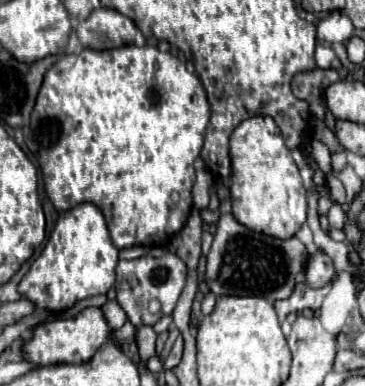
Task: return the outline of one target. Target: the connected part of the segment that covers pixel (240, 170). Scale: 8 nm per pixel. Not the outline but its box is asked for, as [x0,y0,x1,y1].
[230,115,308,239]

